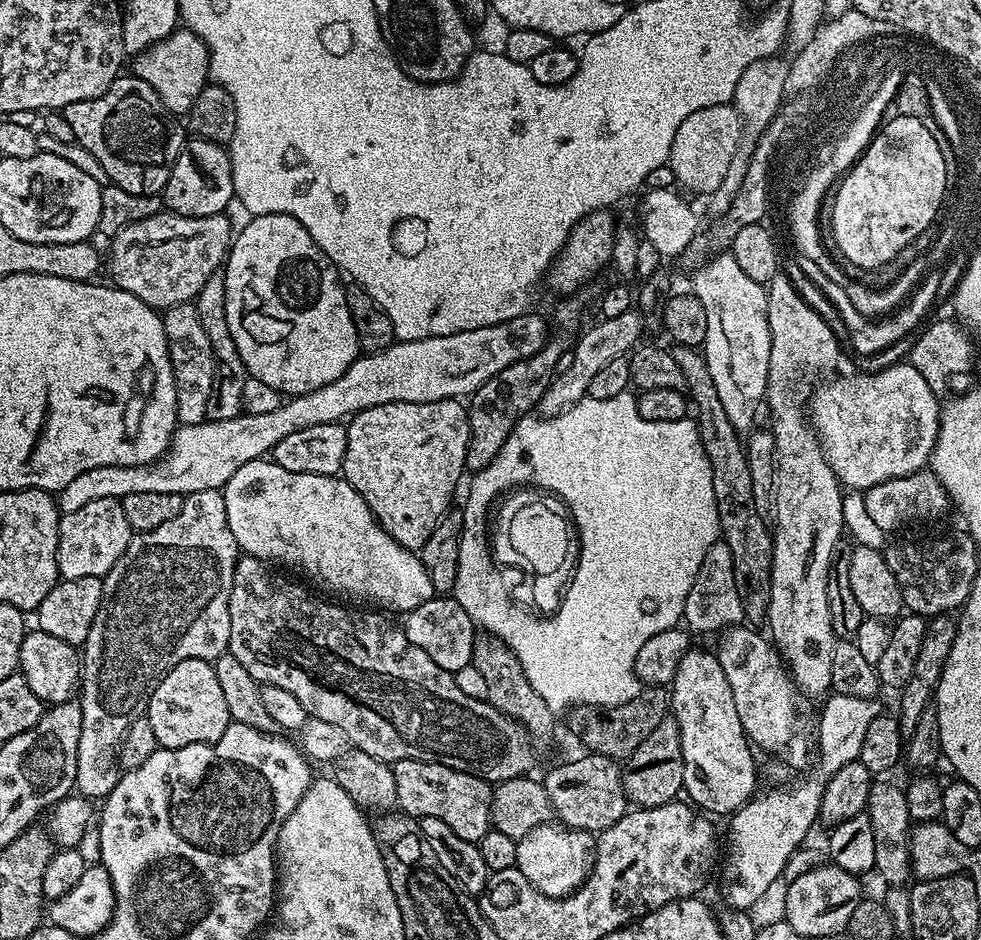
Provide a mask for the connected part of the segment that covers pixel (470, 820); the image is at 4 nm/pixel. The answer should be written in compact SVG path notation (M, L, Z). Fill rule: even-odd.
M397 760L391 765L399 811L405 816L438 818L446 822L458 838L478 842L490 830L493 785L469 772L454 770L438 762Z

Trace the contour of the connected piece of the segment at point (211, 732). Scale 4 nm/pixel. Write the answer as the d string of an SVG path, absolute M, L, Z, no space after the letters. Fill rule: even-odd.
M198 658L178 662L174 670L163 676L156 689L148 696L146 717L154 730L159 747L162 748L212 744L218 738L222 738L228 725L233 723L215 667L209 661Z

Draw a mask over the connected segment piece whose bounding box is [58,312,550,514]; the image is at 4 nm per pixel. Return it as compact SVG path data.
M534 312L519 315L518 318L496 323L494 326L476 327L474 330L458 331L452 335L428 336L426 339L400 340L394 342L384 351L373 352L357 357L334 382L322 386L313 392L301 396L293 396L280 403L276 410L266 414L243 414L229 420L214 420L203 424L180 424L172 433L172 443L168 451L152 464L142 466L94 466L94 470L86 470L70 482L58 494L61 513L67 514L74 510L82 510L89 502L98 502L98 498L114 498L123 500L126 494L178 494L185 497L198 490L220 490L230 478L234 478L234 470L238 466L246 466L246 462L267 457L282 438L294 434L294 430L306 430L306 426L319 424L334 424L344 422L349 417L374 406L392 404L398 401L434 402L451 399L461 399L471 396L486 382L501 373L514 362L524 361L532 357L547 344L550 333L545 320Z

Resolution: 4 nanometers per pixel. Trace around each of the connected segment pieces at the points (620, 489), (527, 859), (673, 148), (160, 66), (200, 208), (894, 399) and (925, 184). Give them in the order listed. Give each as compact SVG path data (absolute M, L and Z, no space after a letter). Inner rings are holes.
M631 391L623 392L614 398L606 398L605 400L587 395L583 400L579 400L577 404L570 406L566 411L560 412L556 416L543 414L524 416L516 423L510 438L506 438L502 450L498 450L498 454L490 462L490 466L486 466L480 472L475 473L471 479L472 481L468 484L468 497L464 500L462 511L465 517L472 518L472 515L474 515L474 546L472 548L461 546L458 550L458 578L454 582L451 595L462 606L462 610L466 610L466 614L470 614L472 623L476 625L477 629L483 630L487 635L497 640L501 640L516 655L526 678L530 678L530 686L534 686L534 690L538 690L538 694L542 694L542 702L546 702L546 706L550 706L552 712L560 714L573 706L613 708L614 706L622 706L622 702L630 702L630 698L634 698L642 690L640 680L636 677L636 659L642 650L642 646L646 646L646 642L650 642L650 638L654 638L654 634L662 634L662 630L670 630L681 623L684 607L686 606L686 594L690 594L690 586L694 586L698 566L702 566L702 558L706 558L706 550L710 550L710 546L714 546L721 539L718 506L714 502L712 467L702 450L702 442L696 429L695 419L647 420L642 418L642 414L638 414L636 396ZM525 479L532 481L532 483L544 484L547 482L556 486L557 491L561 491L562 495L566 497L569 510L579 517L579 526L583 529L580 538L582 562L579 565L579 576L576 577L576 582L573 584L573 593L567 591L550 617L541 620L523 619L522 613L517 611L517 608L510 606L508 596L505 596L506 587L503 585L501 578L493 573L486 559L486 554L484 554L483 519L486 518L486 510L494 507L496 499L506 491L508 484L516 484Z
M549 822L530 830L516 841L516 866L543 896L570 896L592 872L596 857L596 836L559 822Z
M731 103L693 108L692 113L677 124L674 142L668 148L667 165L674 170L677 181L692 192L710 194L717 190L739 145L740 129L740 115Z
M183 26L177 27L165 40L150 45L133 60L136 61L133 62L131 71L156 91L158 98L162 98L164 105L173 114L187 114L194 106L198 94L202 94L202 90L210 83L210 54L206 42L202 42L198 34Z
M192 138L180 149L178 158L170 170L170 178L162 193L162 204L167 211L190 218L219 216L224 207L234 200L232 157L229 149L212 140Z
M911 362L892 364L873 376L844 376L822 385L817 392L815 389L810 396L810 423L841 485L848 490L867 490L875 484L890 482L890 478L919 472L931 461L942 407L941 401L936 400L939 400L938 393L930 390L926 378L914 370Z
M896 120L896 124L892 124L892 128L884 128L884 136L880 136L880 140L876 140L876 144L872 144L872 152L868 152L868 156L864 156L864 160L860 160L860 168L856 168L856 172L846 174L846 178L839 181L838 187L835 189L837 198L834 201L834 239L838 242L842 253L850 258L850 261L854 262L854 266L859 270L880 268L883 264L890 263L891 260L892 264L904 249L910 247L914 240L935 222L940 203L943 200L942 190L947 189L947 164L943 160L944 152L942 144L932 144L932 136L928 136L928 132L924 132L924 128L920 128L920 124L916 124L916 120Z

